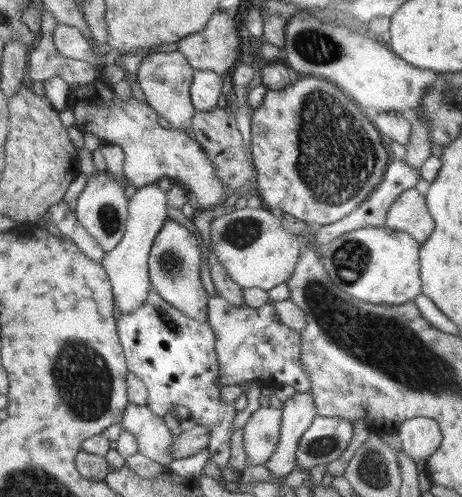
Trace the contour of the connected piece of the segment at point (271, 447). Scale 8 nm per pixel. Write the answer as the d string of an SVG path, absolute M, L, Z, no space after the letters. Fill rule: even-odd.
M261 406L243 426L244 448L254 466L265 464L274 454L280 438L281 416L280 409Z

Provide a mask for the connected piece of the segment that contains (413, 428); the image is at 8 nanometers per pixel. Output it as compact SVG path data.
M420 416L402 421L397 434L402 440L403 450L415 461L430 457L439 448L443 439L436 421Z

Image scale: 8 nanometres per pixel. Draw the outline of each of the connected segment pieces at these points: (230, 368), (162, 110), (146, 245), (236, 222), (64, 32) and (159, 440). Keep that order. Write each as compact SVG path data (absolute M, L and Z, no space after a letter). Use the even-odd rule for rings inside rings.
M216 294L207 300L207 320L216 335L215 349L220 369L220 386L256 381L260 387L292 386L297 393L310 393L309 374L300 362L301 334L288 328L275 316L273 303L259 307L235 305Z
M178 50L167 53L152 53L139 63L139 67L135 78L146 95L147 103L162 118L166 118L172 129L189 134L196 111L189 91L195 70L190 67L186 57Z
M156 184L136 189L129 198L127 225L122 240L110 252L105 253L102 266L110 280L116 313L131 313L140 308L152 288L149 280L148 259L156 235L168 219L167 196Z
M267 207L236 209L218 216L210 223L210 236L215 257L228 272L228 278L242 289L270 290L286 283L301 259L299 235L282 225L282 217L270 213Z
M58 24L54 29L53 42L56 49L64 56L88 62L103 75L104 68L107 65L105 60L94 54L90 44L86 42L86 38L80 34L78 28Z
M128 402L120 423L122 430L136 437L139 452L161 464L168 472L176 439L172 437L163 417L156 416L146 405Z

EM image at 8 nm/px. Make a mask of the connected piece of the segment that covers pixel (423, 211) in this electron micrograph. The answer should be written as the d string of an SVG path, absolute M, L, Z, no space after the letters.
M416 187L408 188L388 209L385 226L391 230L407 232L419 243L424 242L435 227L425 196Z

